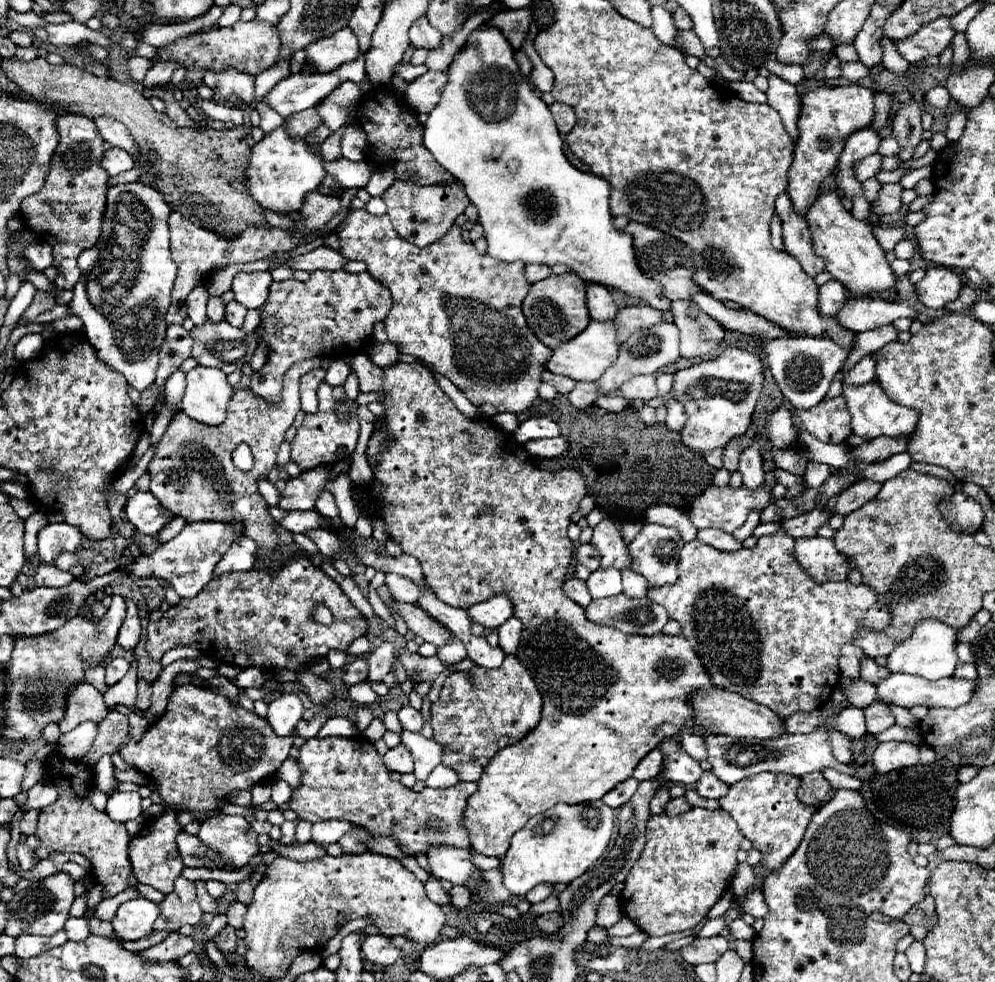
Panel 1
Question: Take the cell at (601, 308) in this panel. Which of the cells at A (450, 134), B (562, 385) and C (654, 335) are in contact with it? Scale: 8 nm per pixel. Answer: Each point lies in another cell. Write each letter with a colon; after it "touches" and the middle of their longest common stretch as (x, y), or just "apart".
A: touches (599, 284)
B: apart
C: apart

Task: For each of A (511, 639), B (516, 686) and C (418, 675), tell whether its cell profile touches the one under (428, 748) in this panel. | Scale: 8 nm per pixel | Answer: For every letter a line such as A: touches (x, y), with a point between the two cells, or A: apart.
A: apart
B: touches (441, 747)
C: apart

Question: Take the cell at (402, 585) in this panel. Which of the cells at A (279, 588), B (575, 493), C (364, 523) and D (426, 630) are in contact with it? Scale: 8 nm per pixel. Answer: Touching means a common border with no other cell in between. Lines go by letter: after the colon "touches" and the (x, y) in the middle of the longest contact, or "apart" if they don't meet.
A: apart
B: touches (428, 584)
C: apart
D: touches (403, 601)

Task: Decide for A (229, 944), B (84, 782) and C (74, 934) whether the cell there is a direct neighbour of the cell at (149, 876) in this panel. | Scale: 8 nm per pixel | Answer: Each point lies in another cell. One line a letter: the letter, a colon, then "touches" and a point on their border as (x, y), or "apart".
A: apart
B: touches (128, 855)
C: apart

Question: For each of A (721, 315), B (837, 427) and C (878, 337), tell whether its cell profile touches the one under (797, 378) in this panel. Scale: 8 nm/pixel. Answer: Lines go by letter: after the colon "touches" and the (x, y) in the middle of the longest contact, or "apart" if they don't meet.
A: touches (778, 337)
B: touches (810, 407)
C: touches (844, 361)

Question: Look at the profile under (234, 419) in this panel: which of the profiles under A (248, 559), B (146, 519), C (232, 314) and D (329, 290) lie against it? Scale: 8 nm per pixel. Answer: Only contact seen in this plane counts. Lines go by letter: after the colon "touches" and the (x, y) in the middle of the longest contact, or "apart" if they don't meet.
A: touches (254, 542)
B: touches (160, 503)
C: apart
D: touches (282, 379)

